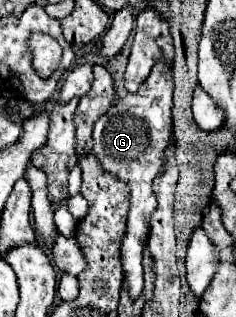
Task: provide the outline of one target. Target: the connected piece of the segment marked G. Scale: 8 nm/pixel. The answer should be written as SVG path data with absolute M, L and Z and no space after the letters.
M158 61L152 67L148 81L144 81L144 85L140 85L136 93L128 93L124 99L116 101L110 111L102 115L94 125L92 153L96 153L106 171L114 173L132 189L126 235L122 239L122 267L132 299L136 299L144 287L142 249L150 233L150 217L156 209L152 181L156 179L156 173L164 169L164 149L172 139L172 89L172 65L168 65L166 61Z

